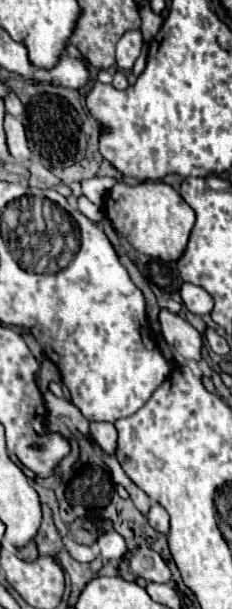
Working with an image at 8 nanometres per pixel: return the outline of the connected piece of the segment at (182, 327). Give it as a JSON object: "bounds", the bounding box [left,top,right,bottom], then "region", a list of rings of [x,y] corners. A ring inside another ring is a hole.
{"bounds":[159,308,201,360],"region":[[[167,308],[159,310],[159,326],[165,342],[171,350],[175,350],[185,360],[199,360],[201,358],[201,334],[179,314],[169,312]]]}

